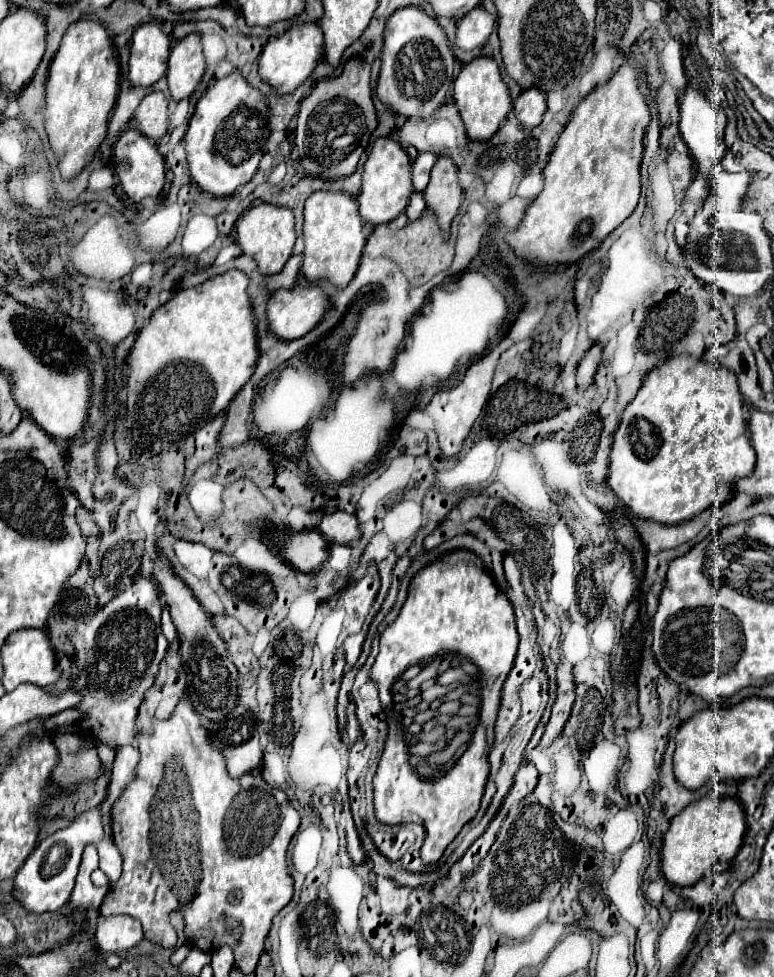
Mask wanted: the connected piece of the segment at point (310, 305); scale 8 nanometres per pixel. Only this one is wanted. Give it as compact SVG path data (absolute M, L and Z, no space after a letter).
M320 286L276 290L266 310L270 330L278 338L296 340L308 334L322 320L328 306L330 300Z

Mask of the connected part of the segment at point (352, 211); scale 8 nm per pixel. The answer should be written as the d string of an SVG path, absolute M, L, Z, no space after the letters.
M314 192L304 206L304 264L306 280L326 278L336 288L348 286L358 270L362 248L366 244L364 220L358 214L358 200L348 192Z

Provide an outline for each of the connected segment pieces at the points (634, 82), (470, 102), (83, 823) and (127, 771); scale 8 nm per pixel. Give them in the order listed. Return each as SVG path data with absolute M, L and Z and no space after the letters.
M622 64L616 74L602 86L596 86L572 112L570 122L562 130L554 152L544 168L544 190L528 206L516 232L508 234L508 244L520 258L538 264L568 264L578 262L586 252L600 246L600 242L616 230L636 208L640 198L640 160L642 138L650 124L650 110L638 86L638 66Z
M478 56L462 68L454 80L454 102L460 110L460 118L466 126L466 134L472 140L490 140L500 128L506 114L512 110L512 98L508 86L500 78L500 68L490 56Z
M92 808L78 814L68 828L58 830L52 836L44 838L32 850L32 854L26 858L26 862L22 864L22 868L14 878L14 888L26 888L26 902L30 902L30 914L56 912L66 904L74 888L74 878L78 874L82 848L90 842L102 842L104 840L102 836L104 836L104 830L100 822L100 812Z
M120 746L116 750L108 796L118 796L128 788L128 782L132 782L136 774L136 762L138 762L138 750L134 746Z

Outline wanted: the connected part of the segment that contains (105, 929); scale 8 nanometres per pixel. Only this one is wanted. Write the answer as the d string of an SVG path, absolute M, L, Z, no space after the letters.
M99 914L96 928L98 948L104 952L130 950L142 940L142 926L132 916L102 916Z

